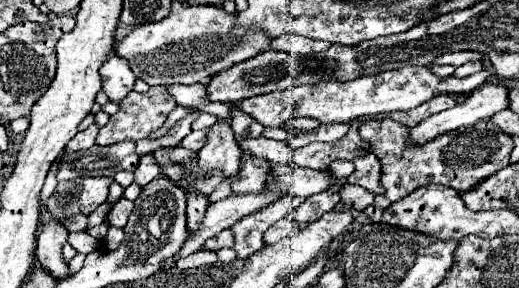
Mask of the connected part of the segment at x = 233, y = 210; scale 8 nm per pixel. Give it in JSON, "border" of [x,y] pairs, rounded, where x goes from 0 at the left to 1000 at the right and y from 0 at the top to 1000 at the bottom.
{"border":[[[509,646],[509,667],[501,667],[501,674],[470,674],[470,681],[447,674],[447,681],[432,688],[432,694],[424,694],[424,701],[405,708],[397,722],[397,743],[393,743],[389,771],[385,771],[385,792],[378,806],[362,813],[362,826],[355,840],[355,861],[347,861],[347,875],[331,903],[316,903],[308,938],[328,938],[339,903],[347,903],[347,896],[355,896],[355,889],[362,889],[370,875],[389,868],[393,840],[401,826],[408,826],[412,813],[428,806],[432,792],[443,792],[455,764],[462,764],[462,757],[516,715],[520,701],[528,701],[536,688],[539,688],[536,674],[520,667]]]}

